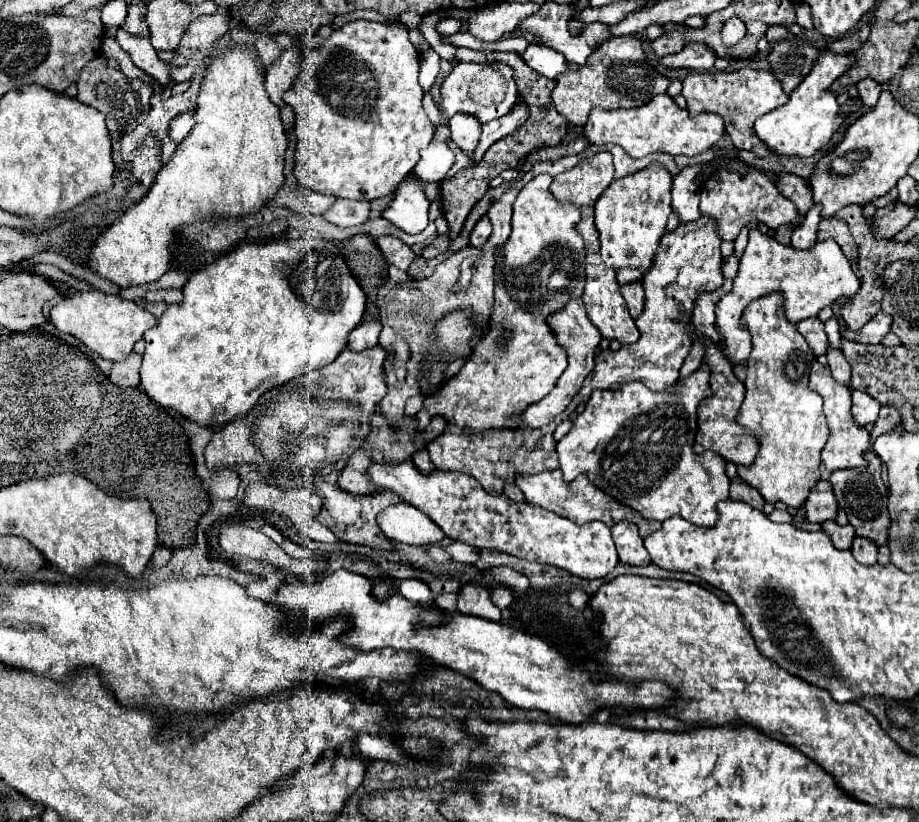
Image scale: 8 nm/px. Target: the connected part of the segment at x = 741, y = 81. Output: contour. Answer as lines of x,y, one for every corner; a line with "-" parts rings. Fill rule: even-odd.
740,68
734,72
690,72
684,78
682,96
688,102
688,112
692,116
702,112
716,112
724,118
724,126
732,138
736,150
750,150
760,156
768,156
770,150
754,134
754,122
762,114
776,108
776,104
786,104
788,96
782,92
780,82
770,74
754,68

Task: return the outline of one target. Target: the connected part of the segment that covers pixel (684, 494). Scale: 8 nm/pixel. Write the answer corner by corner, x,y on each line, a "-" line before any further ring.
702,362
690,376
678,380
675,392
652,392
640,382
628,382
616,390
594,390
570,432
556,444
564,480
570,482
578,474
586,474
602,492
640,512
648,520
664,522
666,518
680,514
696,526
714,526
718,520
716,504
728,498
730,480
726,476
726,462
714,452
696,454
692,450
696,436
696,410
704,398
712,396
710,366

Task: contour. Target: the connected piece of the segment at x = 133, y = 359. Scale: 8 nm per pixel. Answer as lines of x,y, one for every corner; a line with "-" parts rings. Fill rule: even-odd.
132,352
126,360
122,362
114,362
112,366
112,372
110,372
110,382
112,384
118,384
122,388
136,388
140,384
140,376
138,376
138,370
140,370
140,364
142,364
142,356

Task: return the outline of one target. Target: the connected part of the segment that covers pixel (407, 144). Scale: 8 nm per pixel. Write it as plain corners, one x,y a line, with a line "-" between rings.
356,20
340,30
334,30
330,38
320,38
320,36
310,36
306,46
302,48
302,62
300,62
300,72
298,78
292,82
292,86
286,90
282,100
292,106
294,116
296,116
296,136
298,136
298,148
296,148
296,166
294,166
294,176
302,190
310,192
320,192
320,194
330,194
336,198
350,198
350,200
376,200
382,196
390,196
398,184
412,172
414,162
418,162
418,154
422,148
426,148
434,136
434,124
426,116
422,108
422,88
418,84
418,66
420,66
420,56
418,50
412,46
408,40
408,30
402,26
386,26
380,22
368,22
368,20

